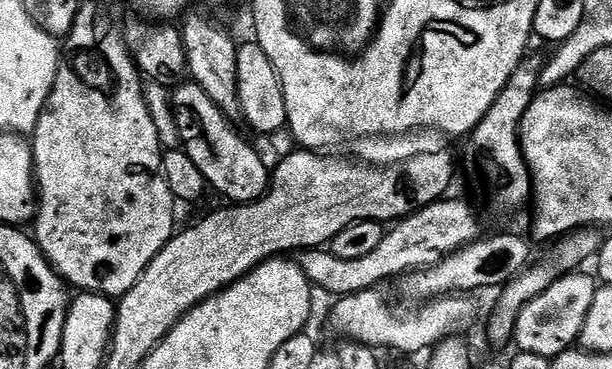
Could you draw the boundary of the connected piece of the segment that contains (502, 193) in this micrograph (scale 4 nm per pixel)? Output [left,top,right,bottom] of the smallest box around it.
[469,58,544,211]

